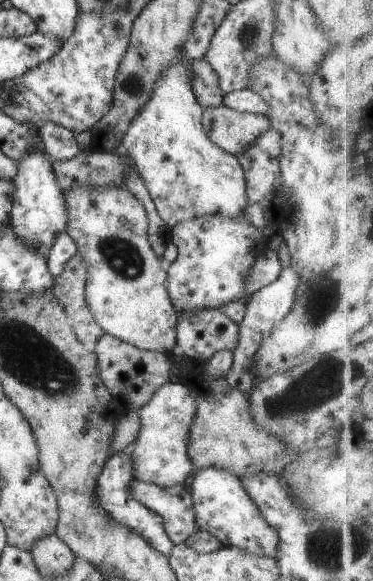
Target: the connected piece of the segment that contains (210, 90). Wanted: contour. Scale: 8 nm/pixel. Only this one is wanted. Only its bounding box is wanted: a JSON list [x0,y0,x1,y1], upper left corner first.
[190,57,224,108]

